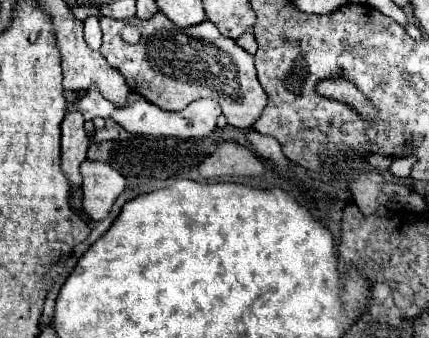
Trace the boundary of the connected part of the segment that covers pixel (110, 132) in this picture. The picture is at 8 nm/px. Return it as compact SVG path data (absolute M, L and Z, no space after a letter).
M113 118L105 120L105 126L103 128L95 128L95 132L89 136L91 142L103 142L103 140L127 140L129 134L125 128L117 126L117 122L113 122Z

